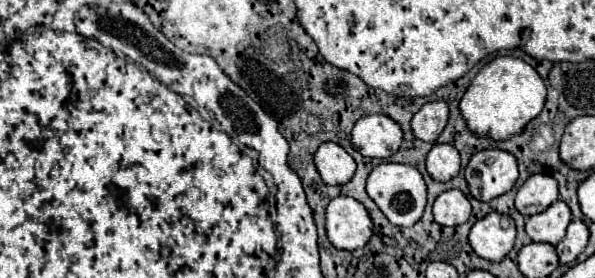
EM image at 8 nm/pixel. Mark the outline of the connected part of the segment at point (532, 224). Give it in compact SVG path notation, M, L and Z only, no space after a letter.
M558 199L542 213L528 217L526 233L530 235L532 241L546 241L556 245L566 235L566 227L570 221L572 221L570 207L562 199Z

